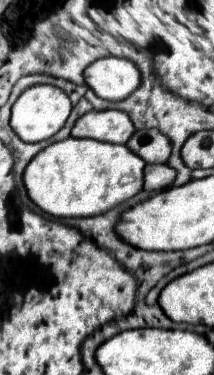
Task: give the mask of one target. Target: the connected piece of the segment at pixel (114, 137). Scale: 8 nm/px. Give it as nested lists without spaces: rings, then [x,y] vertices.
[[[92,110],[84,114],[72,128],[74,138],[92,138],[112,144],[126,144],[134,134],[130,116],[122,110]]]

